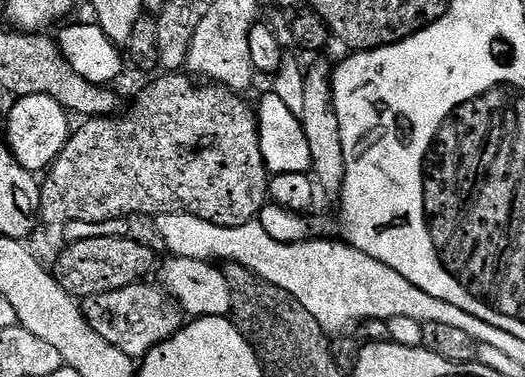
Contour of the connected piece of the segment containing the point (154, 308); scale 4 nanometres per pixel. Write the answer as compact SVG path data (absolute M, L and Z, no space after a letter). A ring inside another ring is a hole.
M136 283L117 291L105 291L86 298L81 305L85 319L101 339L136 359L146 357L150 349L168 341L185 324L185 314L178 304L162 288L154 289L147 284L151 283Z

